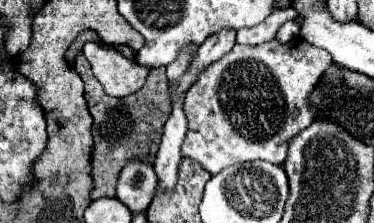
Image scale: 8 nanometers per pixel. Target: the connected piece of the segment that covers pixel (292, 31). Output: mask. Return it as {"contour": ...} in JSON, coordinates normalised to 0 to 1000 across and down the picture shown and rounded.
{"contour":[[[762,99],[751,126],[746,126],[746,143],[741,143],[741,179],[746,188],[773,188],[775,179],[789,179],[789,170],[799,166],[802,121],[794,99]]]}

